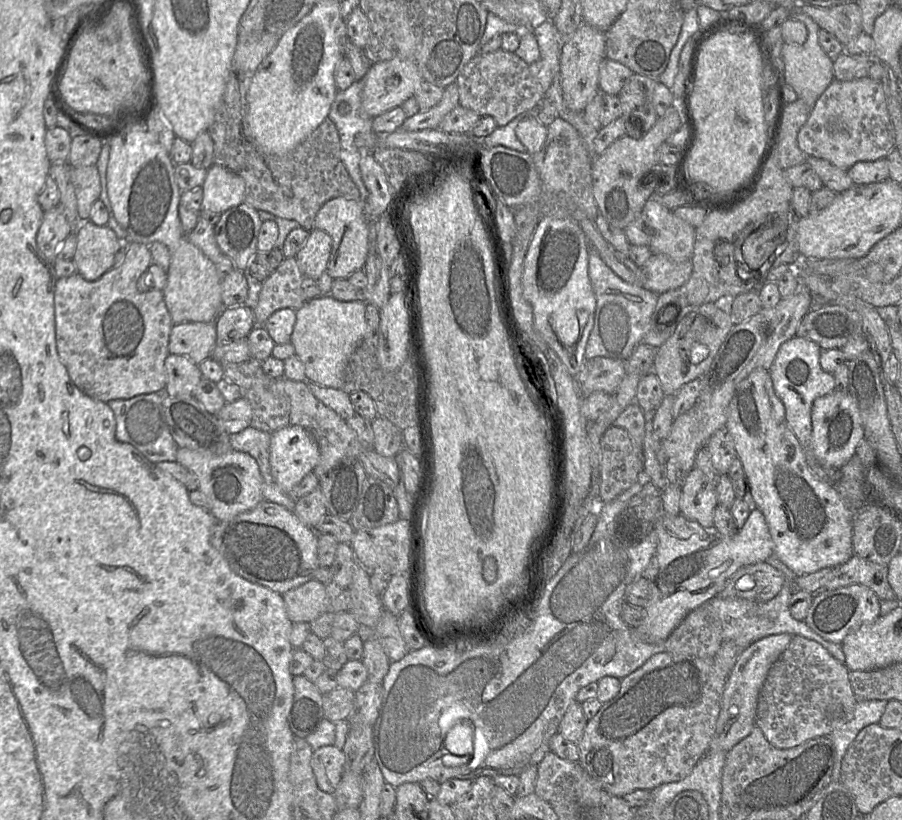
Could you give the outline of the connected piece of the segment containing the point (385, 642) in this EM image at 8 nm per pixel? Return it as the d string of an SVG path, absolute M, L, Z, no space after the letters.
M384 610L375 628L361 627L357 634L363 642L367 639L377 639L390 662L401 660L410 650L408 649L398 626L398 616Z

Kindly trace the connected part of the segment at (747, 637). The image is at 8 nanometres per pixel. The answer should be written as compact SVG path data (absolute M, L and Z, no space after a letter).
M786 579L781 591L771 600L764 603L754 602L743 598L724 599L716 596L707 601L716 612L722 625L722 644L714 656L715 667L721 675L728 675L732 671L737 659L751 644L771 635L787 633L794 636L802 636L813 640L823 646L836 660L845 664L845 655L842 644L836 644L825 640L815 633L805 621L792 617L789 609L789 599L793 594L793 583Z

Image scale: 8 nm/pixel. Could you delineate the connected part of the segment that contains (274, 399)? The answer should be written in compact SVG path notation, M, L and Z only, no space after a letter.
M254 360L243 363L220 363L223 368L223 378L239 388L241 397L246 399L252 409L250 427L273 433L290 425L290 404L282 389L279 389L274 378L267 376L261 369L261 364Z

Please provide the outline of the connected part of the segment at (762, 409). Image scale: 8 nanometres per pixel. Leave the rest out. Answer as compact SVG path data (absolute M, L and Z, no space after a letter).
M756 369L752 371L742 382L740 382L730 402L725 427L728 429L733 438L736 455L742 462L747 481L750 486L750 492L756 503L756 508L758 508L764 515L770 535L774 542L774 554L789 569L791 569L797 577L806 574L812 574L827 567L839 566L847 562L854 554L852 541L852 513L836 489L832 485L819 479L809 467L804 450L786 421L784 406L774 392L769 370Z

